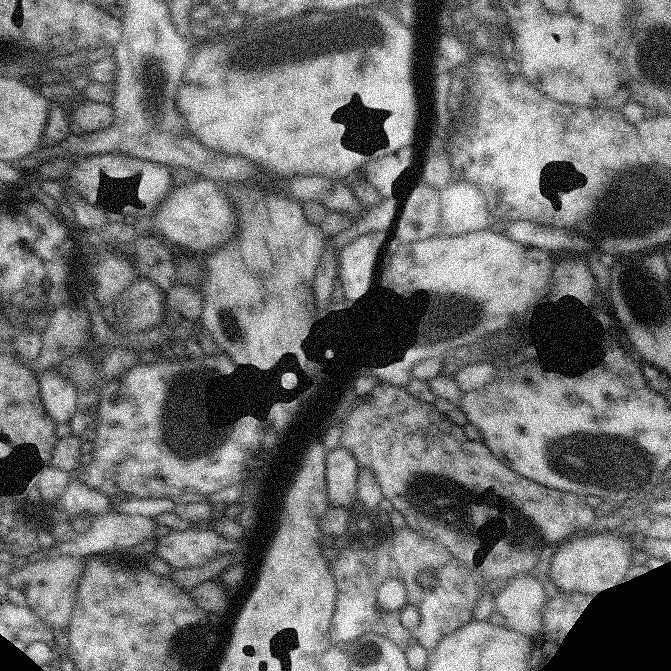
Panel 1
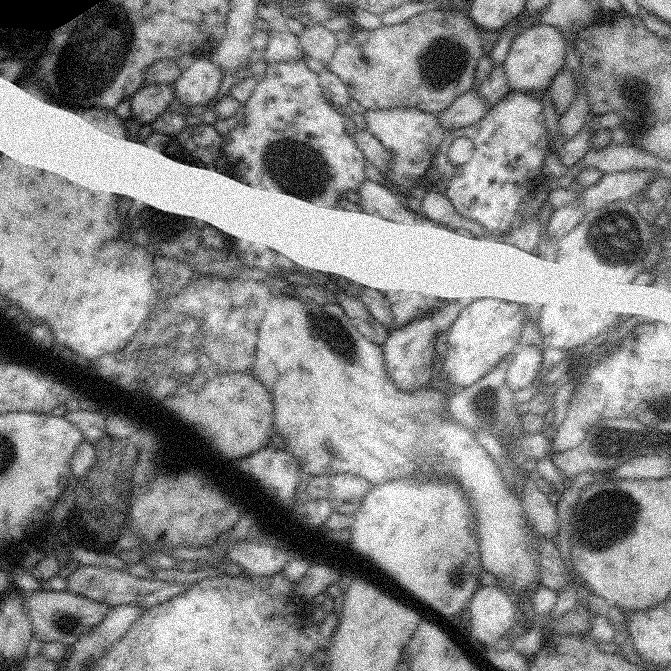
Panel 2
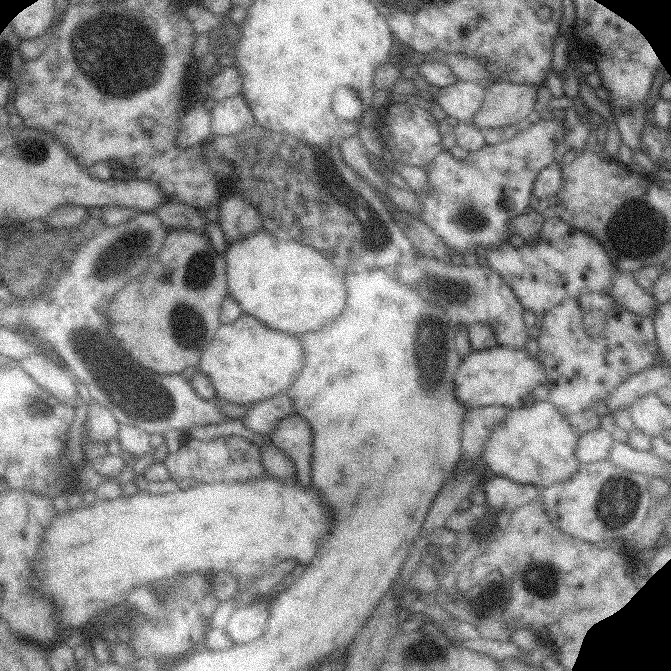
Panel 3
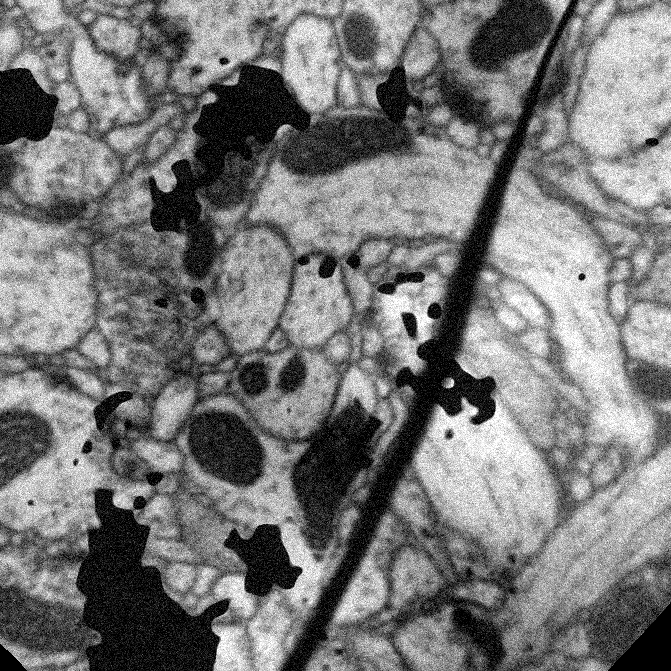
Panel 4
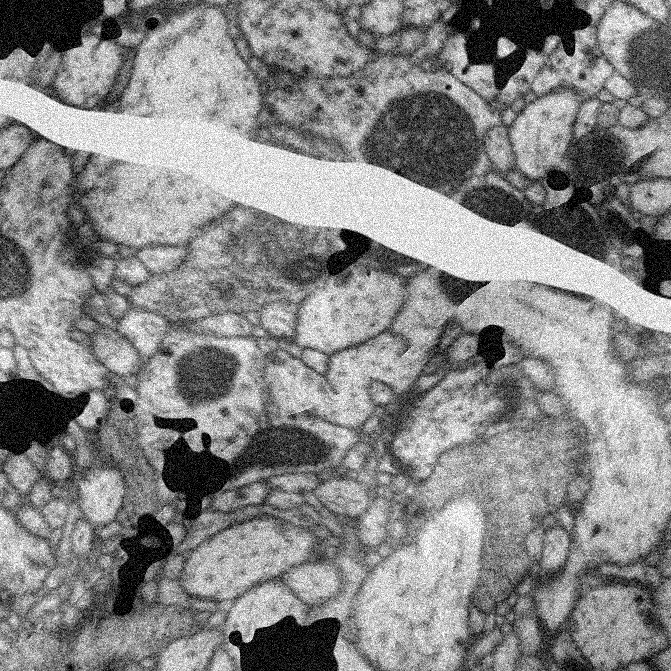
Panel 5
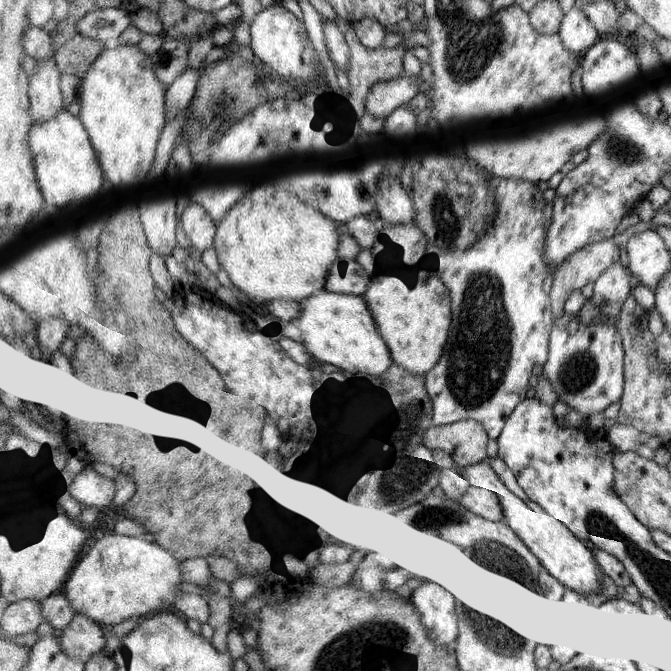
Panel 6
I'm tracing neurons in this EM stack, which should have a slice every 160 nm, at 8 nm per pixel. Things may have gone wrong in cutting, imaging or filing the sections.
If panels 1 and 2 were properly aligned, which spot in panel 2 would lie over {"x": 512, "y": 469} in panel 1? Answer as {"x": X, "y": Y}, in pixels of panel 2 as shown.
{"x": 8, "y": 414}

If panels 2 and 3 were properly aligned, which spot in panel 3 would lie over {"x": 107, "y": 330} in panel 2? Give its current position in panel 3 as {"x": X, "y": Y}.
{"x": 284, "y": 124}

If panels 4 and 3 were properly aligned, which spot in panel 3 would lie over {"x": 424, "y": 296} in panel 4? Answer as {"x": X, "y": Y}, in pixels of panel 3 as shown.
{"x": 243, "y": 486}

